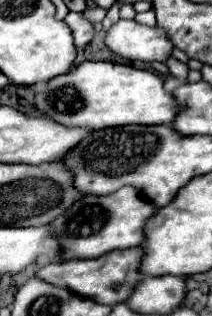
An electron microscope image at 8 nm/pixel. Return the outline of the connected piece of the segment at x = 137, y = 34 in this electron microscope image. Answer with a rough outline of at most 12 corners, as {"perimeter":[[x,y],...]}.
{"perimeter":[[120,19],[106,45],[126,59],[166,61],[172,41],[160,27]]}

